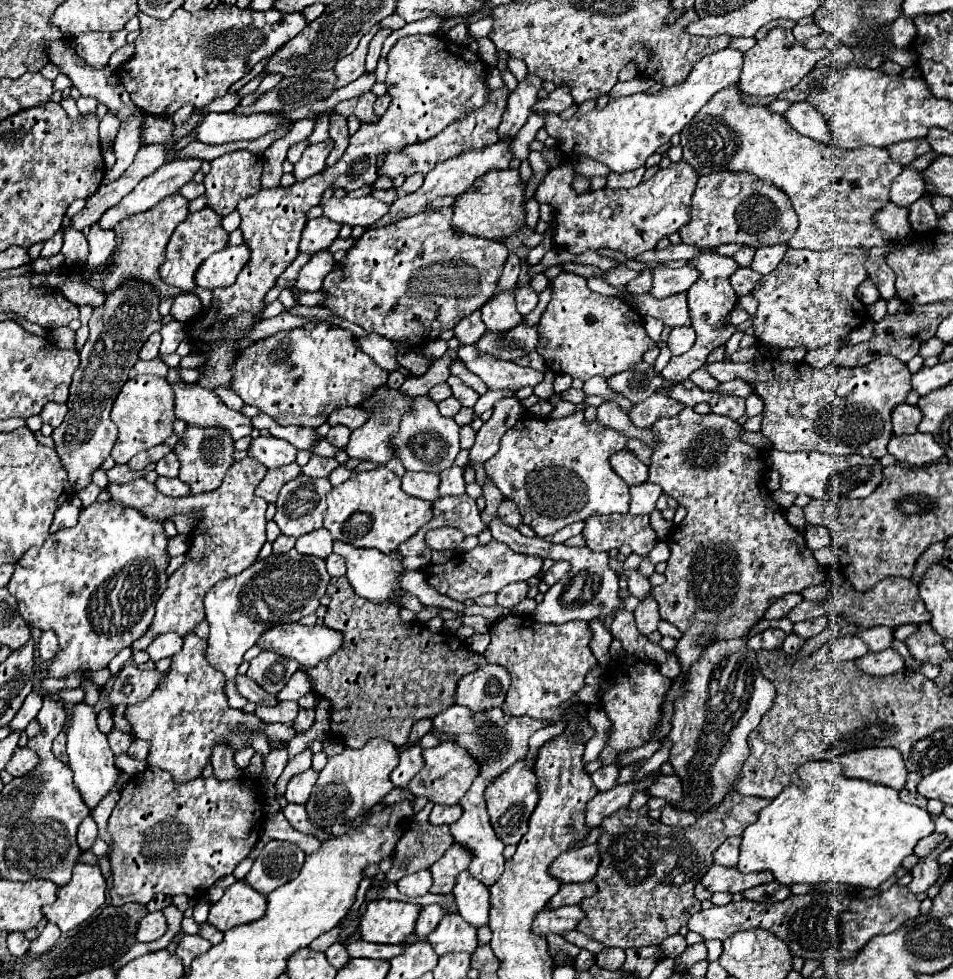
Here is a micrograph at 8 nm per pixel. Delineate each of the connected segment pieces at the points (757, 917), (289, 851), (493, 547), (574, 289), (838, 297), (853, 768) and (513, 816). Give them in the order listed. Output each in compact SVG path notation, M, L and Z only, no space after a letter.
M893 885L891 889L867 897L855 899L839 893L807 893L807 895L789 895L779 903L755 903L755 901L737 901L725 907L711 907L707 911L699 911L687 923L687 927L705 939L725 939L737 931L747 929L767 929L775 933L779 939L787 943L795 957L803 959L821 959L827 951L835 953L839 959L855 957L869 939L883 933L893 933L905 921L915 919L919 915L917 897L901 885Z
M271 839L265 849L267 851L255 859L251 871L245 877L245 883L261 895L269 895L277 887L295 879L305 861L305 853L289 841Z
M491 539L487 545L477 545L475 549L461 553L457 555L457 559L451 559L443 565L427 565L423 573L425 573L427 583L435 587L441 595L447 595L455 601L467 601L467 599L475 599L485 593L497 593L509 583L527 581L541 571L541 565L543 565L541 557L529 557L529 555L515 553L509 545L497 539Z
M561 273L551 281L551 287L553 287L553 297L539 321L539 331L543 341L537 351L543 355L543 359L547 361L547 367L553 373L567 373L573 379L583 377L581 381L591 379L587 375L593 375L593 377L599 375L609 379L621 371L633 369L637 363L643 361L643 353L647 349L657 347L657 343L651 337L647 337L647 331L643 327L643 317L639 315L639 311L633 309L631 305L625 305L625 301L593 293L587 287L587 281L577 279L573 273Z
M787 245L759 247L749 265L763 275L751 293L759 303L753 317L753 331L759 343L775 349L805 347L811 351L831 341L839 341L843 347L849 333L867 319L867 307L855 297L857 287L869 279L865 263L867 253L853 247L827 251L787 249Z
M873 747L851 751L839 757L843 771L853 779L867 779L893 789L901 789L907 779L901 753L893 747Z
M558 723L536 731L529 739L529 753L523 765L515 763L511 767L511 771L505 771L505 775L499 775L485 789L485 799L487 799L487 811L489 811L489 817L491 817L491 825L493 825L495 833L497 833L497 837L505 845L517 845L521 841L521 837L525 835L529 815L535 811L537 799L539 799L539 781L537 781L537 775L535 775L537 751L541 745L561 734L563 729L565 729L565 723Z

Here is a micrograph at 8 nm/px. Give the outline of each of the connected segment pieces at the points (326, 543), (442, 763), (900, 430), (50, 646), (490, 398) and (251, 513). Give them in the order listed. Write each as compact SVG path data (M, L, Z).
M317 529L317 531L311 531L307 535L301 535L295 543L295 549L299 553L315 555L315 557L321 557L321 559L331 555L331 547L333 547L333 537L325 529Z
M443 741L443 743L439 743L433 749L423 749L423 759L425 759L425 767L407 785L411 789L411 793L417 795L417 797L427 797L433 803L457 805L459 799L471 787L473 779L477 777L477 763L475 763L475 759L465 749L455 745L453 741Z
M901 403L901 407L897 407L893 411L891 419L893 419L893 433L895 435L915 433L917 431L917 425L921 421L921 409L917 409L917 405Z
M43 631L41 639L39 639L39 657L41 661L49 661L53 659L53 655L57 653L57 637L53 631Z
M488 390L484 395L480 396L477 403L473 407L475 417L480 417L484 412L493 408L496 401L503 397L514 395L511 390Z
M245 457L229 467L219 489L199 495L167 497L161 495L153 487L153 483L145 479L135 479L133 483L123 485L113 483L107 487L111 499L123 503L125 507L137 509L139 513L155 521L169 521L173 515L179 513L185 515L199 513L197 523L191 531L191 545L189 551L185 553L185 563L169 577L169 585L163 591L161 599L157 601L157 613L153 617L153 623L147 629L147 633L131 645L133 653L147 649L149 643L153 643L153 639L163 633L177 633L179 637L193 633L195 627L205 619L203 599L209 593L209 587L231 575L241 573L243 569L257 561L257 555L265 543L267 501L255 495L255 487L261 483L265 473L267 473L265 465Z

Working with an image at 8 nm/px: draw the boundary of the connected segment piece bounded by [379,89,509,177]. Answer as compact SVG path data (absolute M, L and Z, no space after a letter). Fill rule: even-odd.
M491 89L489 93L489 103L477 111L471 111L465 119L457 121L457 123L451 123L445 131L441 131L437 137L425 141L425 143L415 143L415 145L409 145L397 153L389 153L385 157L385 165L379 169L379 175L387 175L387 177L397 177L397 175L413 175L413 173L423 173L427 175L437 163L443 163L451 157L457 157L465 151L473 151L473 149L483 149L483 147L489 147L491 143L497 143L499 141L499 135L497 135L497 127L501 123L501 115L505 111L505 103L507 103L507 95L509 91L507 89Z

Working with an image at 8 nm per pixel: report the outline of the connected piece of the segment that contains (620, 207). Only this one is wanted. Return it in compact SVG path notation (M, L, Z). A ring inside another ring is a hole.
M685 161L671 163L659 169L649 181L641 181L633 189L599 189L583 195L571 187L573 167L569 163L551 169L539 185L535 197L539 203L551 203L559 211L557 245L569 253L585 253L585 249L619 249L629 257L655 249L655 245L673 233L677 233L691 219L691 199L699 175Z

